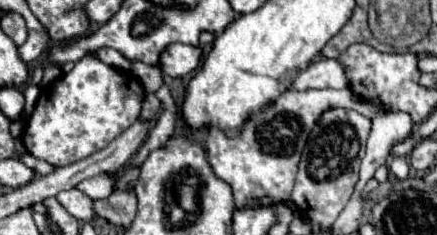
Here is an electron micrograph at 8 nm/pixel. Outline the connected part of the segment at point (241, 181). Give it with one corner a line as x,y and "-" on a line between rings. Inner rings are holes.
287,89
273,107
255,113
243,127
241,135
235,139
227,139
221,131
211,129
207,135
207,161
215,177
223,179
233,189
235,209
247,207
263,207
263,205
277,205
291,199
291,191
295,185
297,165
301,159
301,151
307,143
309,131
313,129
319,115
331,107
353,109
369,119
387,113
389,109
383,103
371,103
355,99
351,89
307,89
295,91

